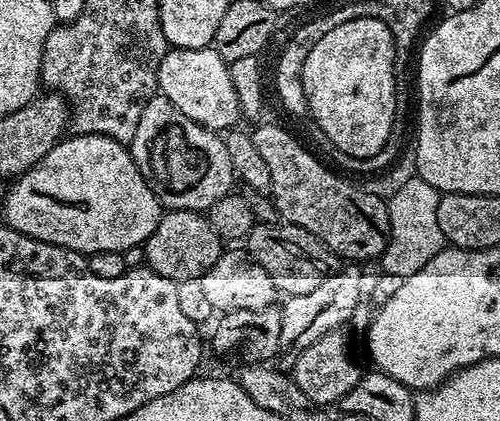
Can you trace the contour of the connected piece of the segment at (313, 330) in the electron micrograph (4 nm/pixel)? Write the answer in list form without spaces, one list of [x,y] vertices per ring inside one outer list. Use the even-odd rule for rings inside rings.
[[[348,264],[343,268],[337,269],[330,276],[326,276],[326,280],[322,280],[322,284],[318,284],[318,288],[306,292],[306,296],[288,296],[283,299],[284,306],[279,307],[282,316],[282,336],[280,337],[280,350],[288,353],[289,356],[295,356],[303,352],[306,348],[310,348],[310,344],[314,344],[314,340],[318,340],[322,336],[326,336],[326,332],[331,330],[339,330],[352,318],[352,313],[356,310],[356,305],[360,302],[360,274],[355,265]]]

